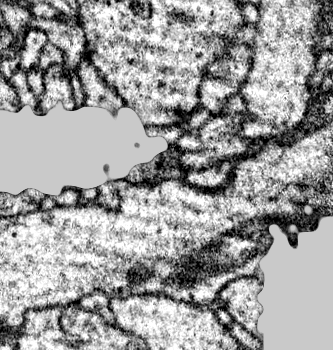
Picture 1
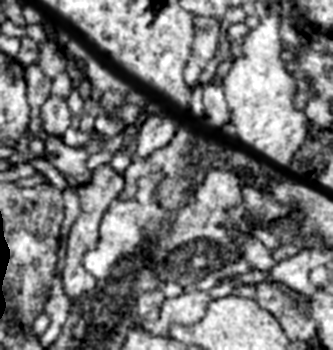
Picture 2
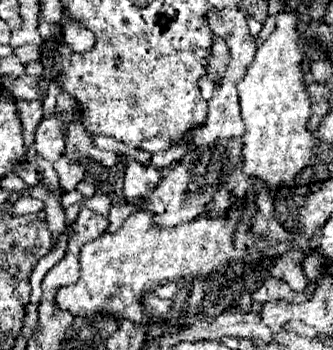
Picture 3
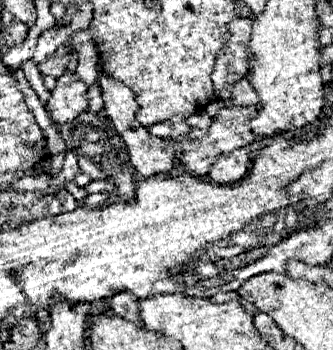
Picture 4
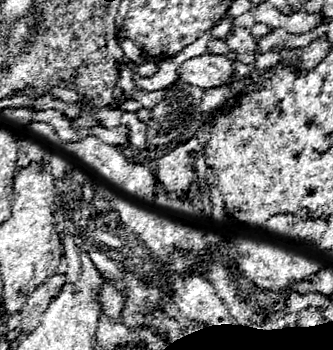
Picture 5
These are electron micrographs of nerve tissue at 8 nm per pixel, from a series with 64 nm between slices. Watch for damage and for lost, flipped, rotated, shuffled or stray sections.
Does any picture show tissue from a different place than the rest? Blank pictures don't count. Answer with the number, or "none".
none

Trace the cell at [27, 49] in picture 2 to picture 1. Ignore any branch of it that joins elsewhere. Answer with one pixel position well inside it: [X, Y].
[51, 56]

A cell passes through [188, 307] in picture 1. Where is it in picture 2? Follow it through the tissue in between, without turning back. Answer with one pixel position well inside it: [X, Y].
[246, 341]

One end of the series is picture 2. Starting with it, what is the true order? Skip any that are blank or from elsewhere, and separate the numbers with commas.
2, 3, 5, 4, 1

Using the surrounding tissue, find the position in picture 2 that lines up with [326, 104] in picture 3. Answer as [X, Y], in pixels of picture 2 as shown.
[319, 83]

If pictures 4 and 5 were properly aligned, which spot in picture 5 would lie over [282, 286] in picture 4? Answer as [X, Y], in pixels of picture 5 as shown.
[91, 291]

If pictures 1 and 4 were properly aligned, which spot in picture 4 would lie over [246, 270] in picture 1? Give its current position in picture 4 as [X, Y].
[270, 261]

